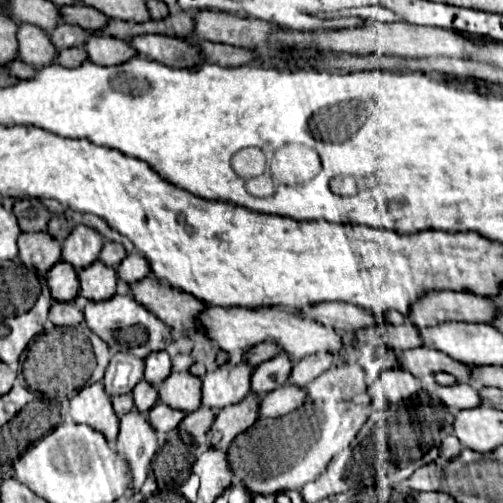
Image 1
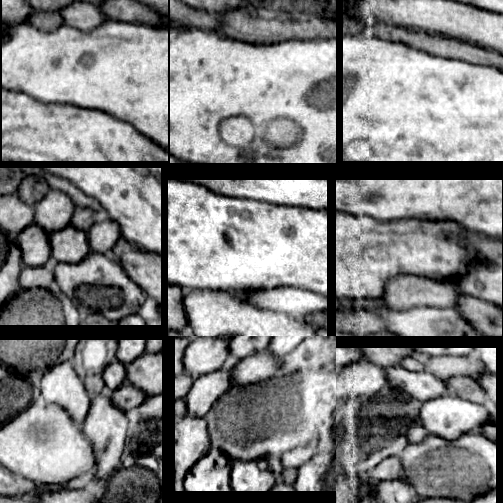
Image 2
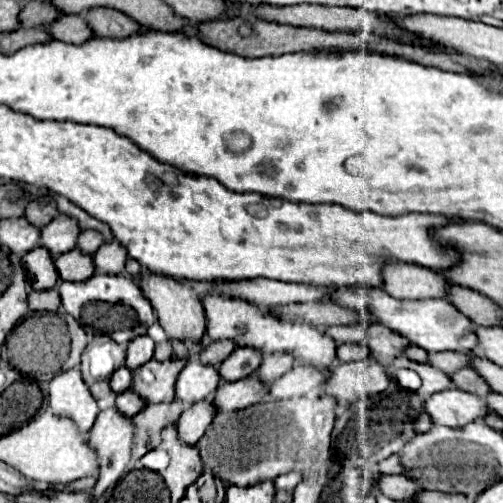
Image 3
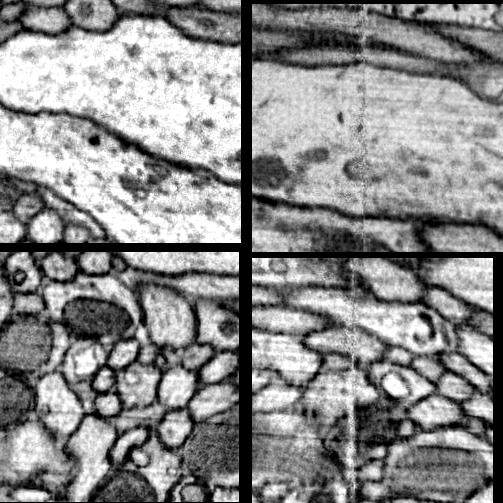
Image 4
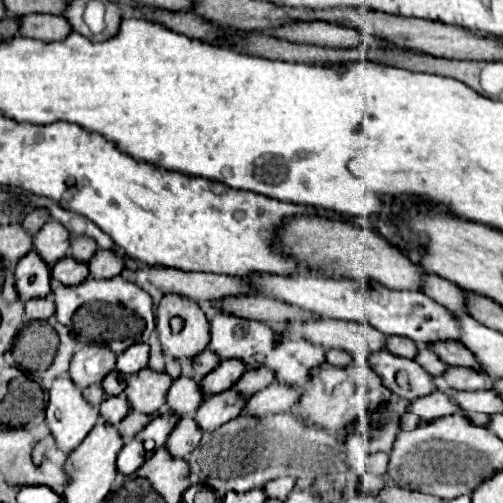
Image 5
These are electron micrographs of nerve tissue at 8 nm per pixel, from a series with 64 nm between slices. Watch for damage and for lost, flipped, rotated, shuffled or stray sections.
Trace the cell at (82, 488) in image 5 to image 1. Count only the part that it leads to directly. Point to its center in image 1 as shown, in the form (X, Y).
(138, 441)

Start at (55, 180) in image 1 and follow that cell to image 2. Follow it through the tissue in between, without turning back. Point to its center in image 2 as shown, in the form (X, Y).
(180, 232)

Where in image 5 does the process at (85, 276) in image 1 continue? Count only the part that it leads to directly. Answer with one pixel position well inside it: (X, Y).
(70, 273)

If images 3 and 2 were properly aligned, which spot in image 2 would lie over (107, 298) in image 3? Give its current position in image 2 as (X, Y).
(98, 279)

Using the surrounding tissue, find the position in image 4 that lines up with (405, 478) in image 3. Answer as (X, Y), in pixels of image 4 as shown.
(395, 484)

